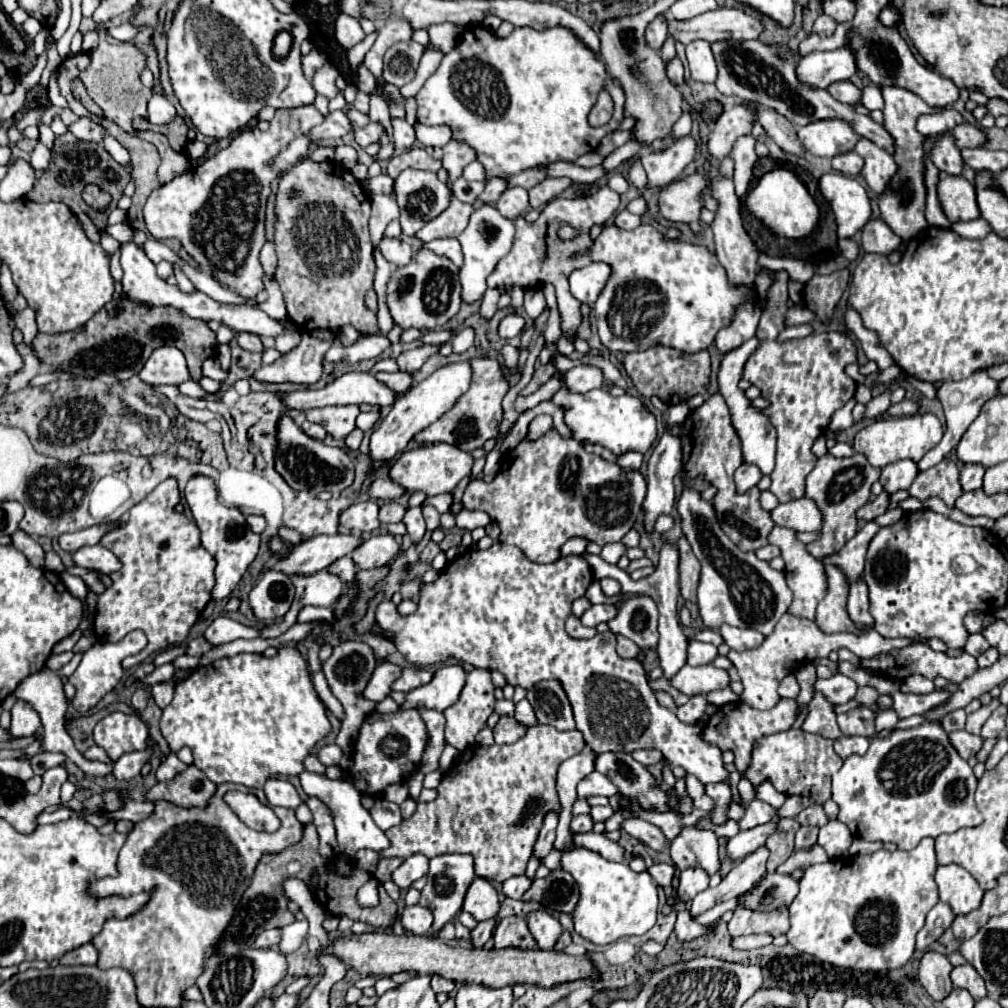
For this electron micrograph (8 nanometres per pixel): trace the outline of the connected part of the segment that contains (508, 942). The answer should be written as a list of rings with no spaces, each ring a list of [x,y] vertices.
[[[508,916],[498,920],[494,928],[494,948],[522,948],[522,950],[536,948],[526,918]]]

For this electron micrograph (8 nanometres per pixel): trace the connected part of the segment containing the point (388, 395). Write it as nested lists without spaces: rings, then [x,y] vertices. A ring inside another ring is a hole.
[[[346,372],[320,390],[290,392],[284,398],[288,408],[298,410],[322,406],[348,406],[362,402],[390,406],[394,402],[394,392],[386,384],[378,382],[370,372]]]

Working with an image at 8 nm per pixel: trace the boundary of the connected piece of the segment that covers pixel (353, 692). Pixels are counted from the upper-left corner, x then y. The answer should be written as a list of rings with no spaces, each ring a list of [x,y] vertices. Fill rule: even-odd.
[[[348,640],[348,642],[336,646],[332,656],[324,662],[324,674],[326,674],[326,680],[328,680],[330,688],[332,688],[332,694],[340,700],[340,704],[344,706],[344,712],[346,712],[342,728],[340,728],[340,732],[336,736],[336,744],[344,750],[344,754],[352,752],[364,716],[376,708],[376,702],[370,702],[370,700],[362,698],[362,692],[364,692],[374,668],[376,668],[374,650],[366,642],[360,642],[360,640]]]

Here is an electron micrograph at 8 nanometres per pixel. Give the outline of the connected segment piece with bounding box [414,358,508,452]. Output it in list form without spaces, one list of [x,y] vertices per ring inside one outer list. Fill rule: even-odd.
[[[472,358],[470,360],[474,376],[470,390],[458,398],[454,408],[446,412],[436,424],[430,424],[426,430],[416,434],[414,440],[418,444],[434,444],[434,442],[446,442],[454,444],[464,452],[472,452],[476,448],[482,448],[488,438],[494,438],[498,434],[498,426],[502,420],[502,398],[508,392],[508,382],[504,378],[504,370],[498,360],[494,358]]]

